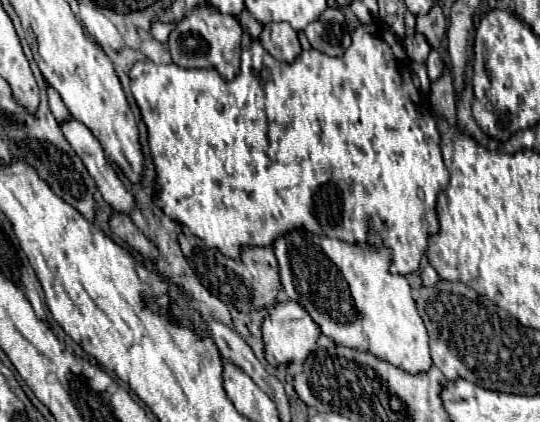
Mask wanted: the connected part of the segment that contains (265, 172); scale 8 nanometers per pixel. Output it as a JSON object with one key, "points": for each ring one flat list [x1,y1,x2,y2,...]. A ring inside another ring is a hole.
{"points":[[380,22,362,24,352,34,352,46,340,58,332,58,320,54,318,50,302,50,294,62,280,62,272,58,258,40,254,40,250,50,242,52,242,66,236,78,224,80,214,68,206,70,188,70,176,64,154,64,152,60,136,62,130,70,130,84,132,94,136,98,138,108,142,110,142,118,148,126,148,140,150,140,150,154,156,164,158,172,158,194,156,204,174,220,178,220,186,230,196,234,198,238,206,240,212,248,218,248,222,254,240,260,240,250,244,246,272,246,276,238,286,232,306,228,316,236,336,238,348,244,364,244,368,240,368,224,372,230,384,240,382,244,392,250,392,274,408,276,418,270,420,260,428,248,428,236,438,232,438,218,436,218,436,202,442,190,446,190,446,166,442,162,440,150,440,130,436,118,432,120,432,112,426,102,416,92,412,78,408,74,410,60,398,42,398,38],[410,94,418,94,418,100,412,100],[418,190,430,190,430,208,424,198,418,196]]}

